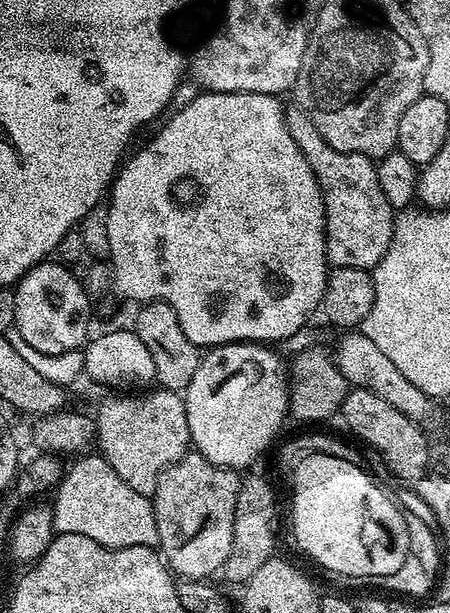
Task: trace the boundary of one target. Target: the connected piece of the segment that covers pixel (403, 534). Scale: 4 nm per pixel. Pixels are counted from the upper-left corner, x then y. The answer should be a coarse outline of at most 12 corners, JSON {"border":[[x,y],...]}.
{"border":[[354,461],[291,470],[292,533],[344,577],[393,575],[407,516]]}

